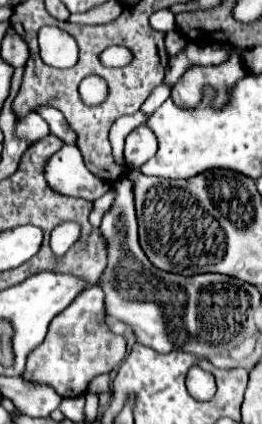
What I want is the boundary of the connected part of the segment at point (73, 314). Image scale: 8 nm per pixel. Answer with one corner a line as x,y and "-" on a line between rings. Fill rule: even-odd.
96,285
82,291
52,323
42,345
30,355
24,371
24,379
46,383
56,389
58,395
84,395
90,381
96,375
110,373
126,357
126,339
114,335
104,325
104,293

